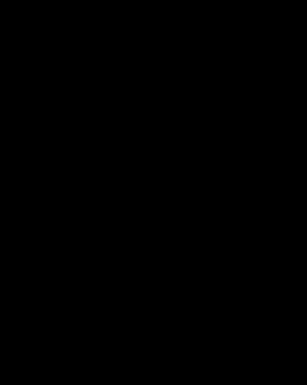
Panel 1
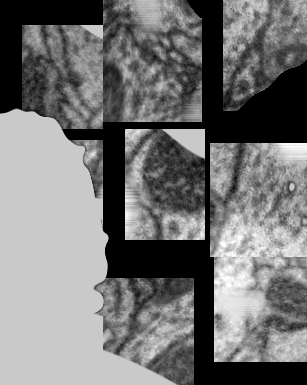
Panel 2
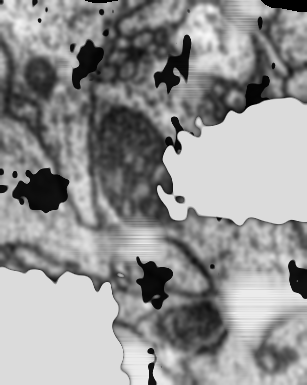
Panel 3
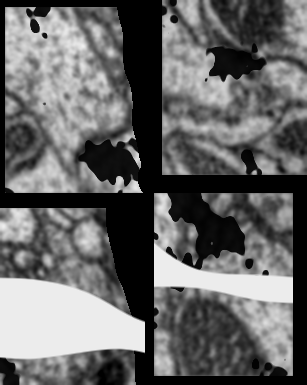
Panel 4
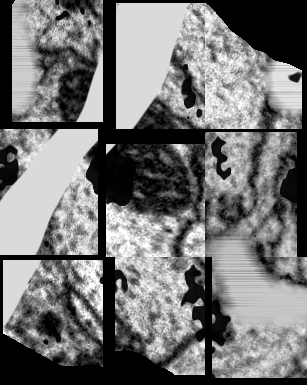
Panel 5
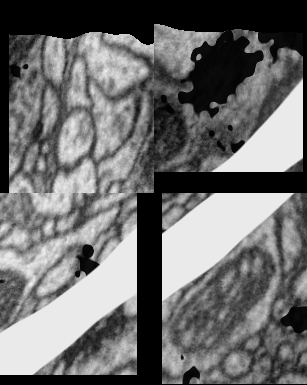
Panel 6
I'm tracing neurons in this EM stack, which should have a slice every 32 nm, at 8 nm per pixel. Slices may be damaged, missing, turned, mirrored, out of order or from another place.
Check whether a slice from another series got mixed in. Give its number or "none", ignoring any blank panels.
6

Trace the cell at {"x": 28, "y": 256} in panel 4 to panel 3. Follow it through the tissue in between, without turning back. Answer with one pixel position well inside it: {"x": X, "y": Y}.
{"x": 236, "y": 100}

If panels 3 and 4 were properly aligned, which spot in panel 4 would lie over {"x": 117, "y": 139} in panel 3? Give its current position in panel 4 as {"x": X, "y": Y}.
{"x": 202, "y": 337}

